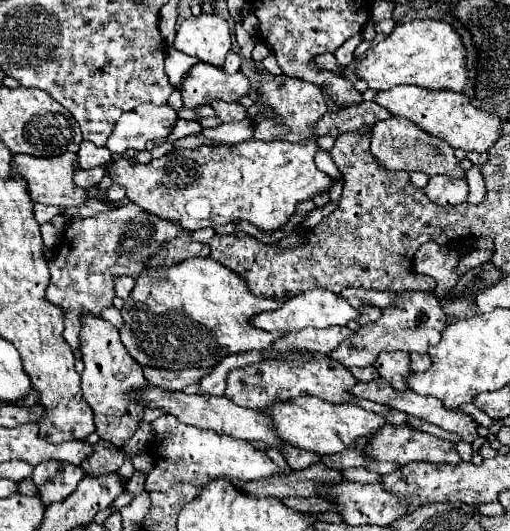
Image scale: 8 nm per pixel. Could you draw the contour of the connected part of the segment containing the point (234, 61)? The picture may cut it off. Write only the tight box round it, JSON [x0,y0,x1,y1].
[222,53,242,75]

